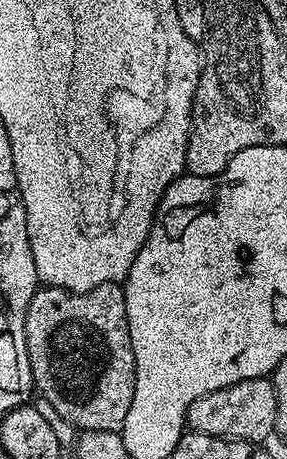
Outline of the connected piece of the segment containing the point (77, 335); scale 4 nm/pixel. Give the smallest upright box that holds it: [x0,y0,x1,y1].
[25,281,135,432]

